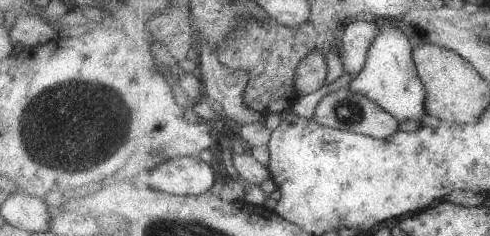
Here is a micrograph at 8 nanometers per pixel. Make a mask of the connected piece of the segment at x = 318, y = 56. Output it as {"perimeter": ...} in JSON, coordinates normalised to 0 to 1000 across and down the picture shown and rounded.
{"perimeter":[[[639,216],[608,288],[606,373],[614,407],[639,398],[655,381],[667,352],[667,233],[655,216]]]}

